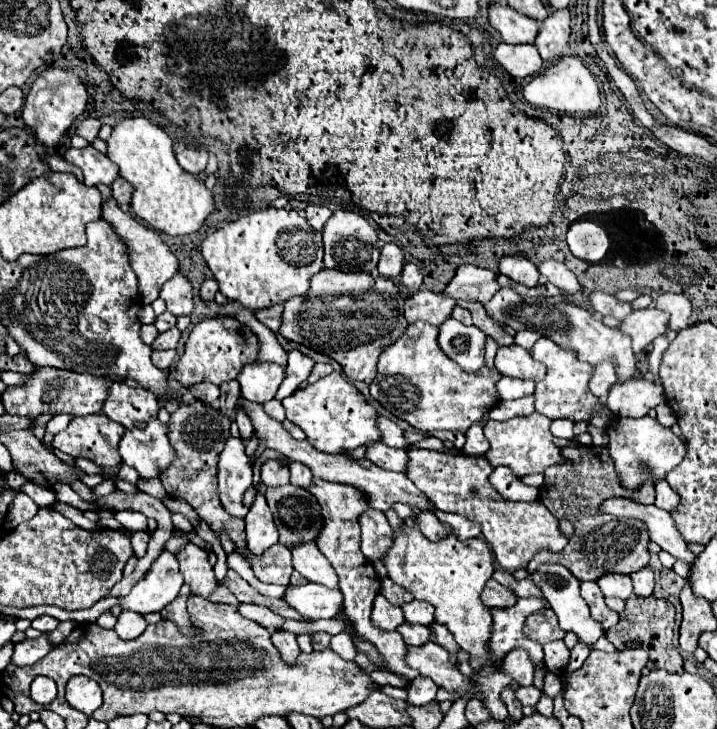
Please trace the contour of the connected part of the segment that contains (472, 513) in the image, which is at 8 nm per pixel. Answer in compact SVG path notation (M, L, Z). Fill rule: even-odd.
M408 450L408 456L408 478L436 504L436 508L460 514L478 524L484 540L490 544L496 564L504 570L514 572L518 568L526 568L538 552L550 550L558 554L568 544L568 538L564 538L556 528L558 520L540 500L510 502L488 484L488 472L492 472L492 466L486 458L436 450Z

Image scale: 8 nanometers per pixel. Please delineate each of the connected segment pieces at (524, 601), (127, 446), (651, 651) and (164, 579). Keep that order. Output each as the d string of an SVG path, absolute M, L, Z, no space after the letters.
M520 598L510 608L490 608L492 614L492 634L488 640L490 660L500 660L506 652L522 648L528 652L534 666L544 662L542 646L524 636L522 624L528 614L534 614L546 606L548 602L544 598Z
M154 420L146 428L128 430L120 440L122 460L138 470L140 480L160 478L174 460L176 452L168 440L168 428Z
M630 596L626 600L626 608L620 612L620 622L606 630L608 640L616 646L616 650L626 648L642 648L648 652L648 668L656 670L668 670L668 672L680 672L682 670L682 656L672 644L672 628L674 628L674 606L668 600L658 600L654 596L640 598Z
M164 550L158 556L158 560L154 560L146 576L132 588L132 592L126 598L116 598L116 600L118 600L118 606L138 614L160 612L178 596L178 590L182 584L184 580L178 572L176 556Z

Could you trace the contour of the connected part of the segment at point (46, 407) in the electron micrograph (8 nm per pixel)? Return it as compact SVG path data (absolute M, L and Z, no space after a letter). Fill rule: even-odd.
M42 366L26 376L26 384L8 386L6 392L2 394L2 400L4 400L4 408L8 414L26 416L26 418L36 418L40 414L88 416L88 414L102 412L110 386L112 386L112 380L106 376L94 376L94 374L86 374L86 372L78 374L72 370Z

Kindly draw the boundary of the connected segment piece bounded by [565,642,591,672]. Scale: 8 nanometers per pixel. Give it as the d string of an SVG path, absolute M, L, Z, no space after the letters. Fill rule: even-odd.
M577 643L570 650L570 659L565 672L574 672L582 666L586 658L589 656L591 648L583 643Z

